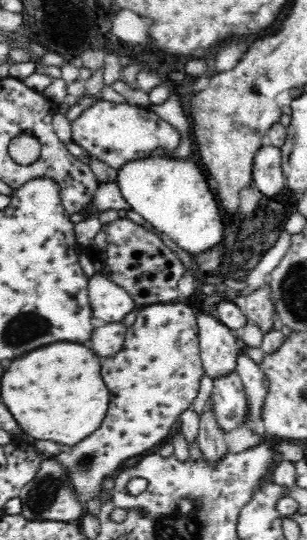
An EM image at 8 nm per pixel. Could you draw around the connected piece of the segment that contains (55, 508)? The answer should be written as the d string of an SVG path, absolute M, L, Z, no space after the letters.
M46 458L40 463L35 477L19 493L21 499L21 514L31 520L53 520L72 522L85 514L85 504L79 500L69 470L63 466L61 460Z

